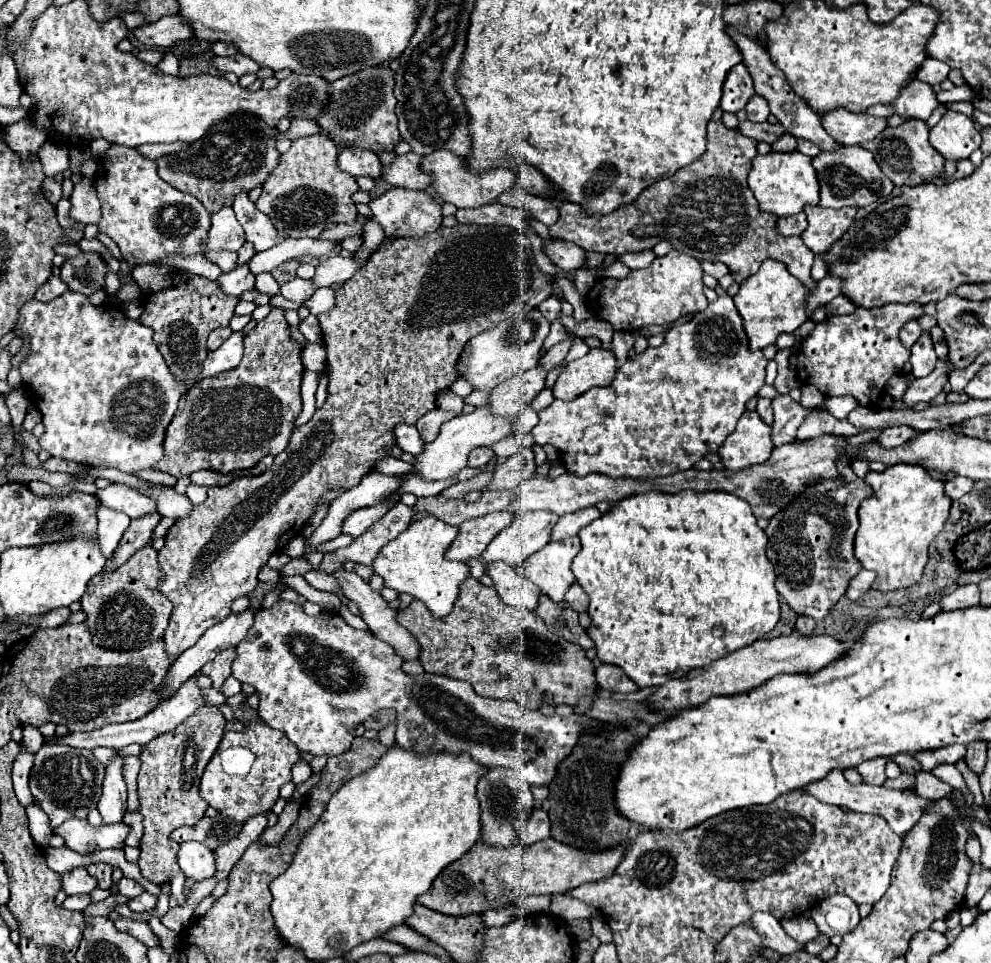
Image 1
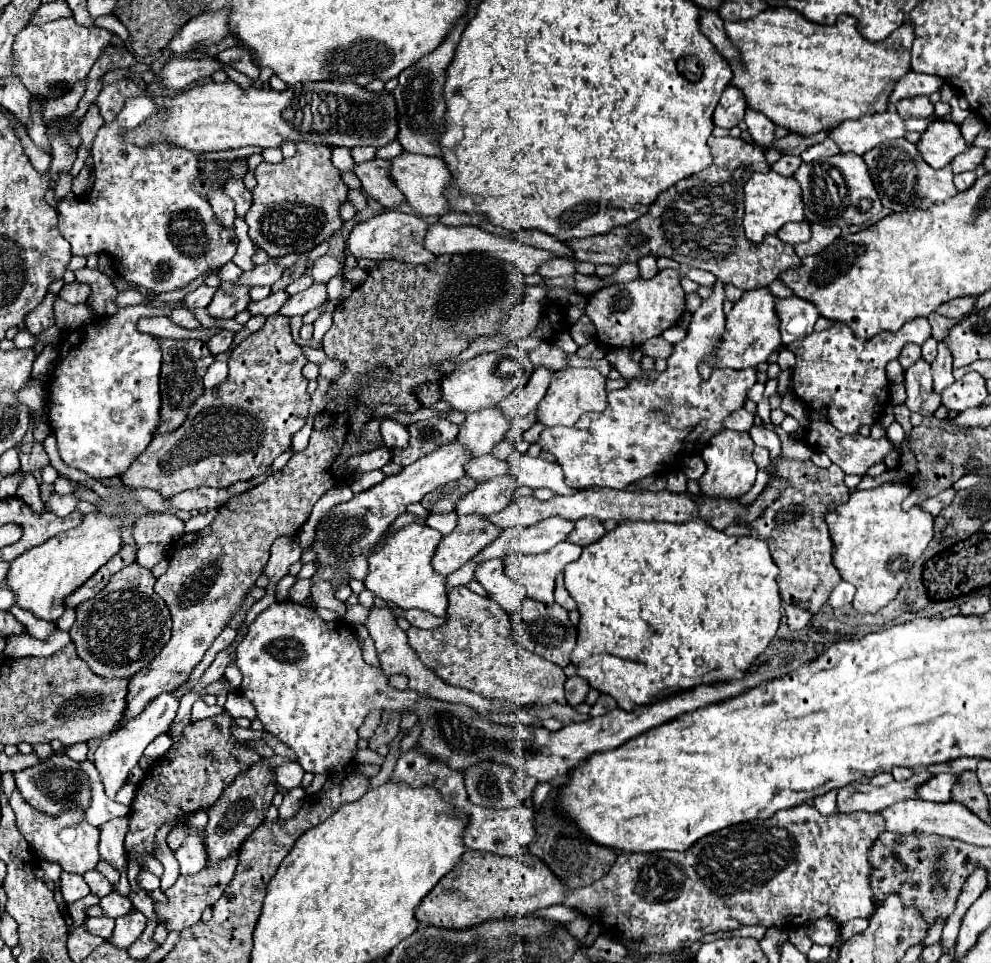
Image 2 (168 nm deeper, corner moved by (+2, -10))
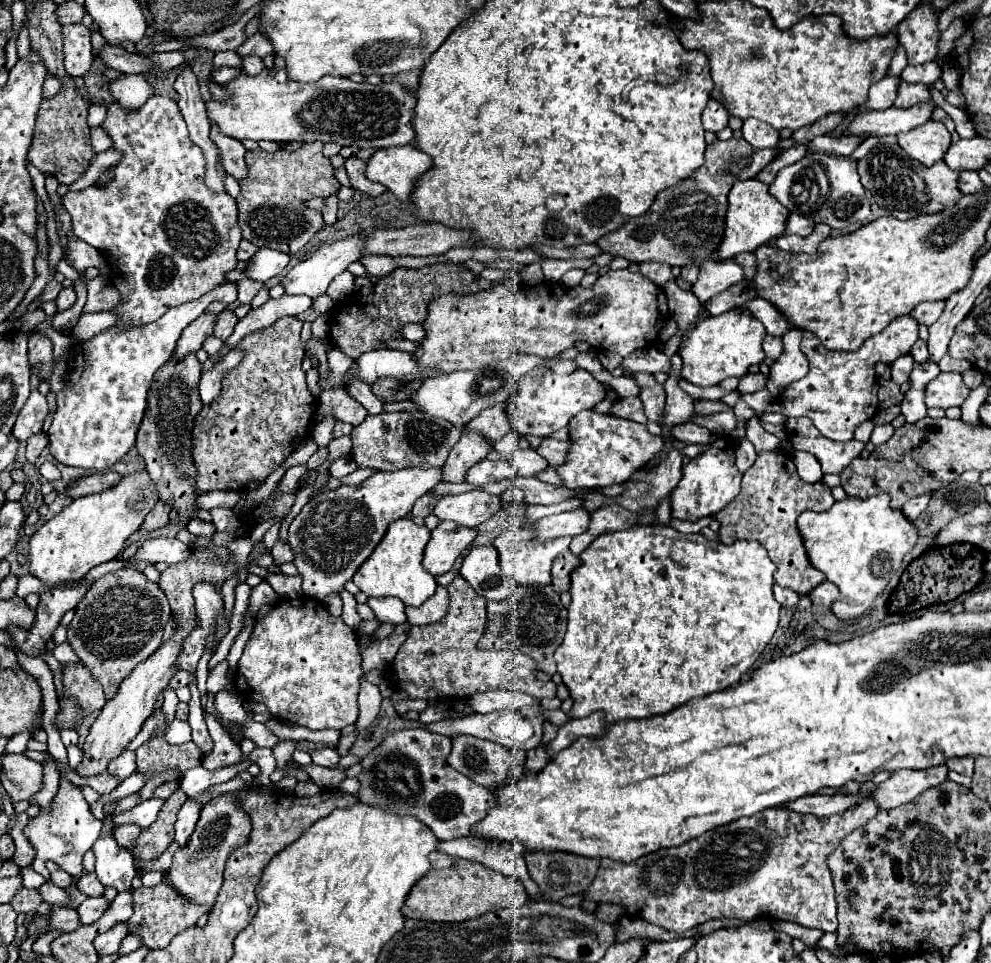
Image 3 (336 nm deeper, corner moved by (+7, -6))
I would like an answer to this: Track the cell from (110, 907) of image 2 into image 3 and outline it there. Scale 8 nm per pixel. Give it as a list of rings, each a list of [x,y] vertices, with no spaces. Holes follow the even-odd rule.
[[[99,896],[99,898],[87,898],[77,908],[77,914],[79,914],[81,924],[93,924],[97,920],[97,916],[101,916],[105,912],[107,906],[109,906],[109,902],[103,896]]]

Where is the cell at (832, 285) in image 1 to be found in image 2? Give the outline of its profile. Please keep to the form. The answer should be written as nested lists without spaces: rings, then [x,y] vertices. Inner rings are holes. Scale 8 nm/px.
[[[792,296],[786,300],[778,298],[776,312],[780,316],[780,332],[782,332],[784,344],[790,344],[794,340],[802,340],[804,336],[808,336],[814,330],[816,320],[820,318],[818,308],[814,308],[814,304],[798,296]]]

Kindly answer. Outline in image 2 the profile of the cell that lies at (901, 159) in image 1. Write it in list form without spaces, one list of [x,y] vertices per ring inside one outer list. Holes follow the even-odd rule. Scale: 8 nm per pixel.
[[[906,138],[878,144],[876,148],[864,154],[864,160],[884,208],[890,208],[892,212],[930,208],[932,204],[944,202],[958,192],[952,182],[954,178],[952,168],[944,168],[944,170],[930,168],[930,164],[926,164],[922,156],[918,156],[918,146]]]

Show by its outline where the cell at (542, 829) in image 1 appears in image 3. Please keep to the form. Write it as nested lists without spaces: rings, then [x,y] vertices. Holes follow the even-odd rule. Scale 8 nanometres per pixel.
[[[407,728],[407,730],[389,732],[383,738],[383,742],[377,748],[369,750],[361,760],[363,770],[357,776],[361,784],[357,794],[359,802],[365,802],[369,806],[379,806],[385,812],[393,812],[399,816],[419,818],[425,826],[429,826],[429,830],[439,840],[455,840],[455,838],[469,836],[471,826],[483,820],[487,810],[495,806],[495,796],[491,794],[491,790],[481,788],[479,784],[473,784],[473,780],[469,780],[455,768],[449,768],[449,764],[445,762],[449,752],[451,752],[451,738],[433,734],[427,728]]]

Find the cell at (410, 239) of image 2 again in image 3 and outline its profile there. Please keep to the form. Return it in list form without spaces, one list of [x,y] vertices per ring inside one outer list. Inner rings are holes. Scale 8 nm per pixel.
[[[349,236],[317,250],[311,258],[299,262],[281,280],[285,294],[305,294],[311,300],[325,294],[331,280],[341,274],[361,254],[363,240]]]

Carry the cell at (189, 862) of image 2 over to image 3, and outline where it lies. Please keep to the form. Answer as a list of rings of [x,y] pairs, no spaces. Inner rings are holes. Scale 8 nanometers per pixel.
[[[187,800],[181,806],[177,814],[177,822],[175,822],[175,840],[179,842],[179,846],[185,846],[189,836],[193,834],[195,824],[199,820],[199,812],[201,812],[201,806],[197,800]]]

